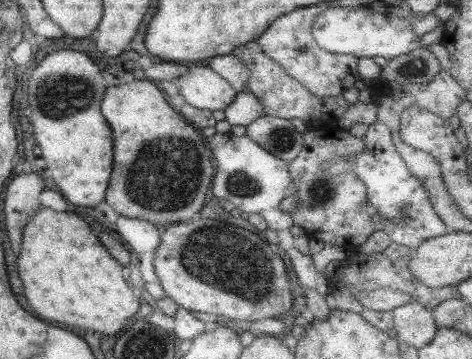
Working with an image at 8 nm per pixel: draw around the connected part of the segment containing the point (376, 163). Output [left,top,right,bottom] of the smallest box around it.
[327,121,448,249]

